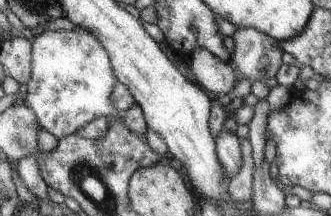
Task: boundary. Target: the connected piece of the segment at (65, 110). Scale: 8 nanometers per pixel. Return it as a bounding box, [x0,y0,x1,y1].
[22,26,123,139]

